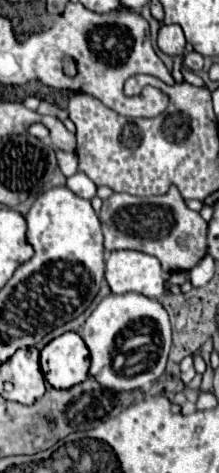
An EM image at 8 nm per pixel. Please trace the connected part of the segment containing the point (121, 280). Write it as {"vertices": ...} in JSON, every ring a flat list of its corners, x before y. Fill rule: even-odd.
{"vertices":[[136,250,108,252,106,282,114,294,138,292,148,298,158,298,164,292,160,262]]}

